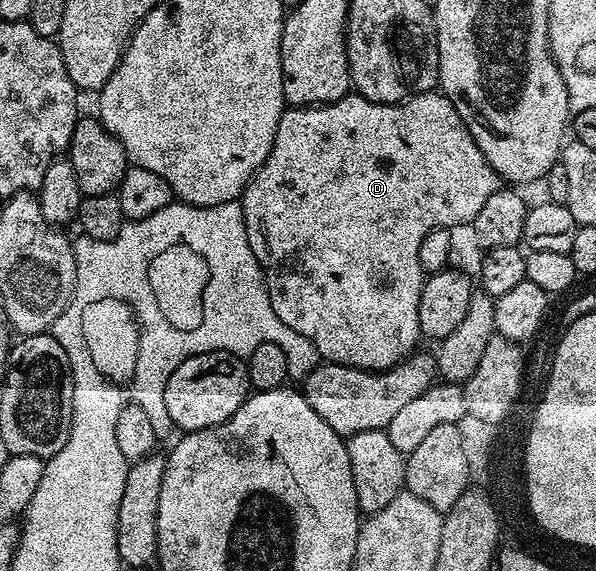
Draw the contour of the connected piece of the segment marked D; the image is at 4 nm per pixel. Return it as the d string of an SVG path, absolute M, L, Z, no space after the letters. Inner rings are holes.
M430 90L424 94L411 95L399 103L372 103L361 94L350 93L334 103L315 107L289 107L285 110L271 145L271 153L265 164L249 180L239 202L245 218L247 241L256 244L257 235L261 238L259 251L263 256L265 287L279 321L291 325L295 333L303 333L303 337L315 345L322 360L342 363L345 367L359 367L362 371L387 371L414 354L416 347L413 346L423 339L419 325L419 297L423 282L419 245L423 245L423 237L439 227L458 229L464 223L465 226L472 224L479 209L483 209L487 197L491 197L491 193L498 189L499 176L483 157L479 145L475 145L463 117L459 117L448 95Z

